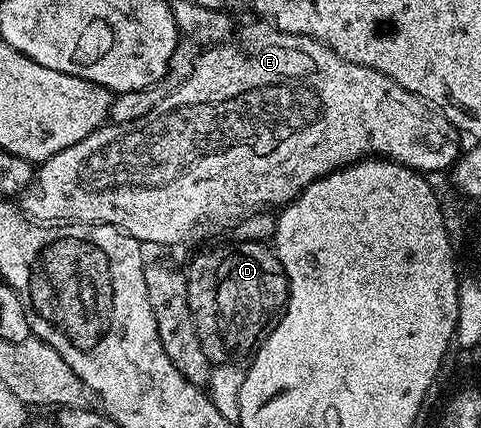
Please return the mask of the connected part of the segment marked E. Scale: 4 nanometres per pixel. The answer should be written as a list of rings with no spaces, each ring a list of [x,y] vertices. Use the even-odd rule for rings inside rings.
[[[261,19],[254,22],[254,25],[245,25],[242,29],[240,26],[229,40],[218,45],[210,45],[204,51],[198,52],[197,62],[189,78],[178,89],[166,93],[162,101],[155,103],[155,107],[147,111],[147,115],[122,125],[106,123],[91,135],[87,135],[87,139],[79,139],[79,143],[40,162],[36,166],[33,180],[30,181],[24,193],[20,194],[21,212],[38,223],[113,225],[146,246],[177,245],[180,241],[195,236],[196,233],[209,233],[212,229],[221,229],[229,224],[232,226],[254,211],[273,207],[269,205],[284,206],[294,197],[299,196],[317,178],[325,177],[328,173],[342,169],[345,165],[352,165],[353,162],[368,158],[370,155],[397,161],[400,165],[416,169],[418,173],[426,175],[434,175],[433,173],[439,172],[440,169],[448,170],[457,160],[463,149],[462,138],[455,126],[428,101],[399,87],[395,79],[371,67],[363,67],[359,63],[351,63],[343,59],[322,41],[317,41],[313,37],[304,37],[301,34],[288,33]]]

